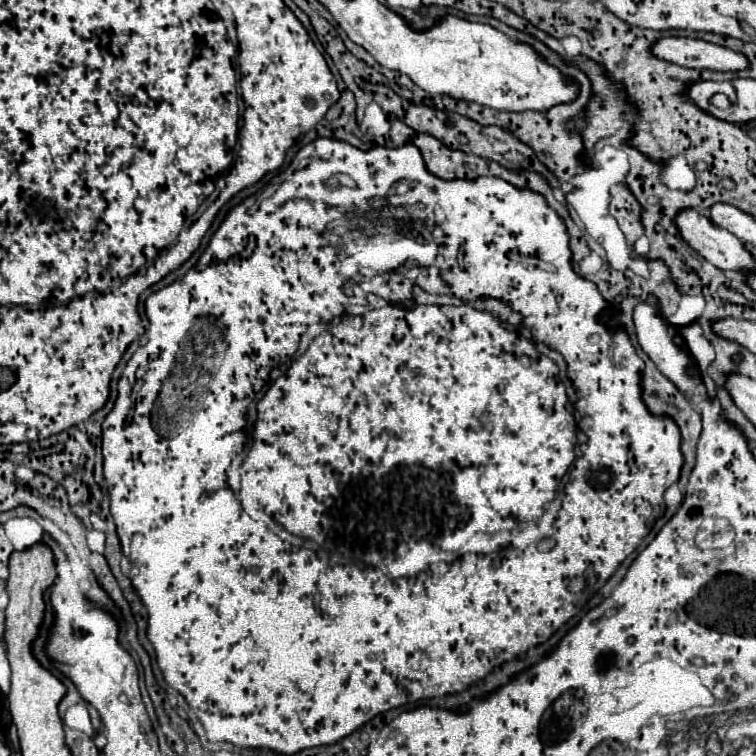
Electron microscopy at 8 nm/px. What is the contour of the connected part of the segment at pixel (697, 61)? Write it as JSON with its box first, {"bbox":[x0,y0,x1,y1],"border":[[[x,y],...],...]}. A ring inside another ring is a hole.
{"bbox":[652,38,748,72],"border":[[[660,38],[652,46],[652,54],[678,66],[696,70],[740,72],[748,68],[748,58],[744,54],[694,38]]]}

